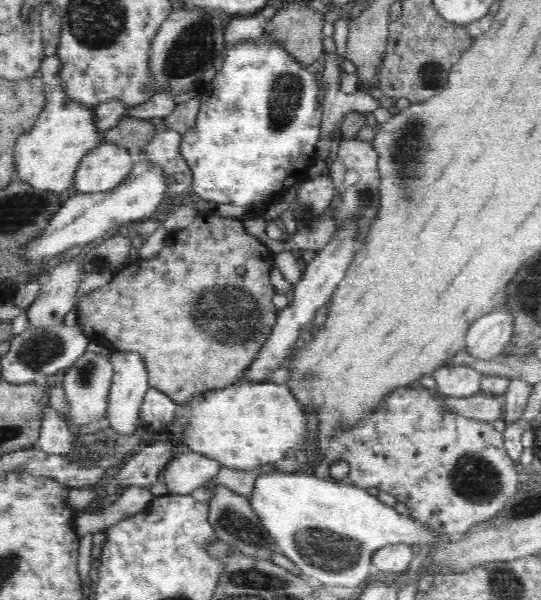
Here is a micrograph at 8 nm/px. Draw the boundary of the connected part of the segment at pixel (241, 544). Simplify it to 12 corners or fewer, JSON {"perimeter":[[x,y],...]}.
{"perimeter":[[214,487],[209,523],[246,556],[279,552],[248,497]]}

